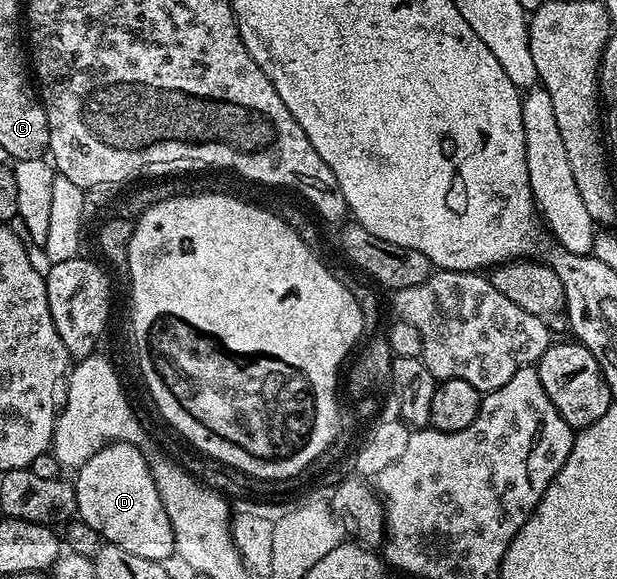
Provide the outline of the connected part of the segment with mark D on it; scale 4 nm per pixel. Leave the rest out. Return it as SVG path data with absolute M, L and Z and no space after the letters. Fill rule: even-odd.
M109 443L76 468L75 475L77 515L91 525L105 543L156 563L174 558L175 537L171 521L163 501L159 501L149 462L139 448L129 443Z

